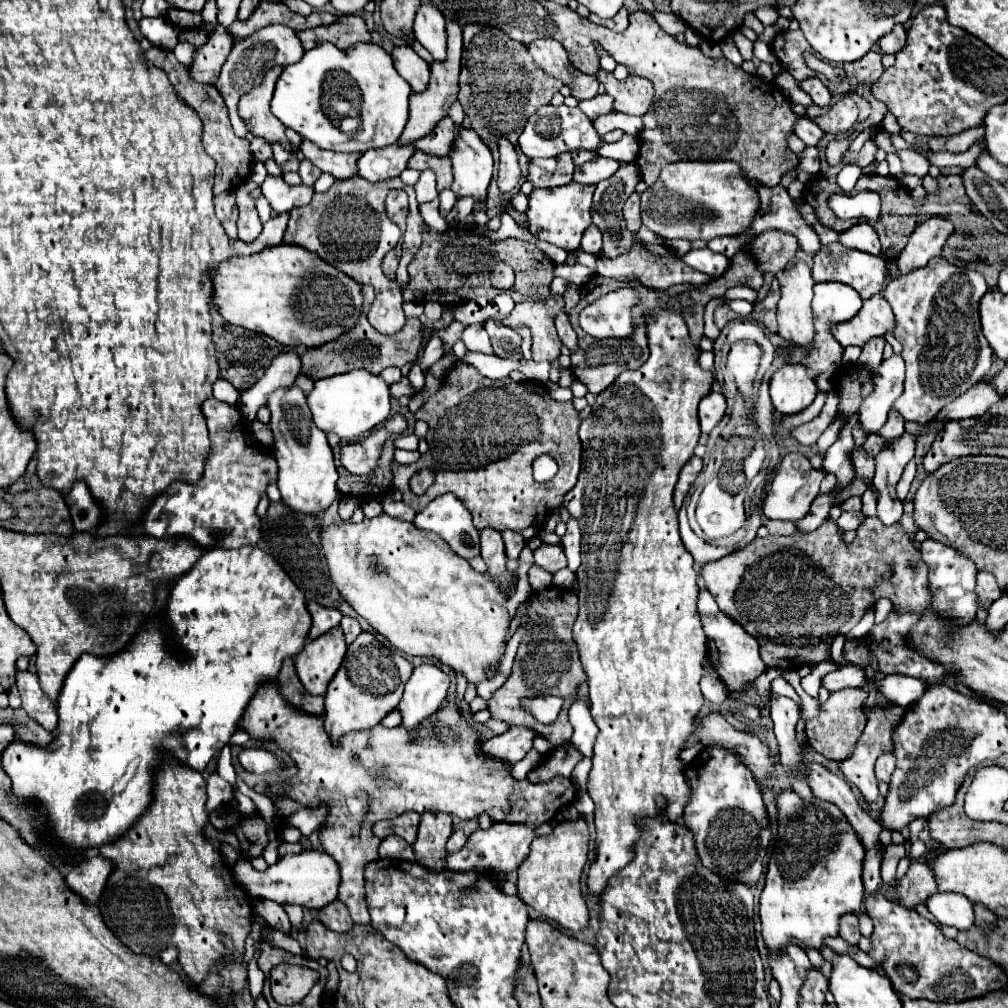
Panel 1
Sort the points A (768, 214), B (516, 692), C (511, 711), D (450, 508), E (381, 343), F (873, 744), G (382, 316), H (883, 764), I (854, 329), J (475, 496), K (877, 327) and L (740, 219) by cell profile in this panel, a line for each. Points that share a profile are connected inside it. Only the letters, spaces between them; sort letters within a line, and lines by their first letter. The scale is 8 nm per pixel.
A
B C
D
E
F
G
H
I K
J
L

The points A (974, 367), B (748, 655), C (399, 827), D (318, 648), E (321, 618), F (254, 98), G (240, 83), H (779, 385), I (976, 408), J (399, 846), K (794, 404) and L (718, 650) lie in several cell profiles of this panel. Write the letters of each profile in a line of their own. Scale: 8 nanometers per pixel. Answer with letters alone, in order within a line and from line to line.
A
B L
C
D
E
F
G
H K
I
J

